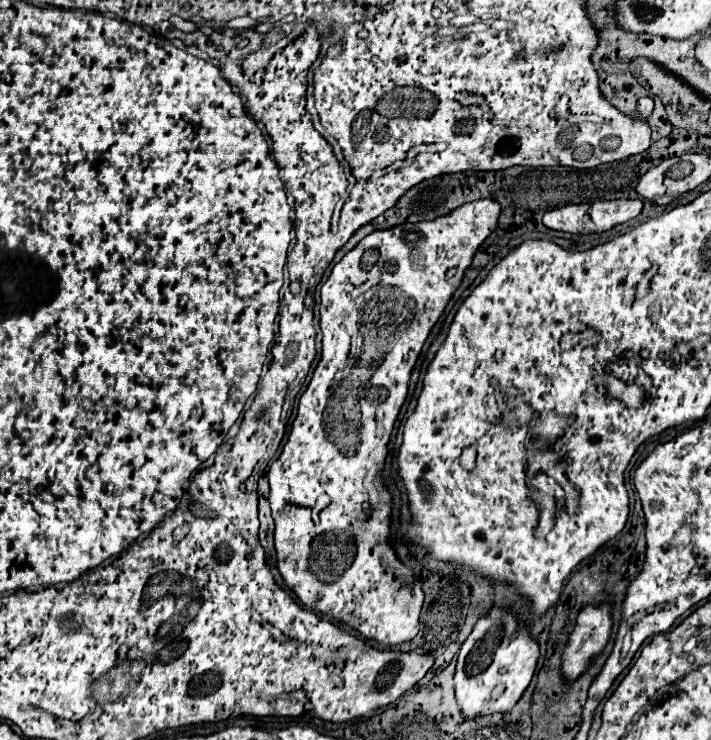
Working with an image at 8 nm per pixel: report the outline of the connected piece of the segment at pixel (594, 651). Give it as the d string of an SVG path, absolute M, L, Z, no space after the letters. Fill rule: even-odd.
M587 606L579 612L577 624L569 636L569 646L563 652L563 676L579 678L597 656L611 634L609 606Z

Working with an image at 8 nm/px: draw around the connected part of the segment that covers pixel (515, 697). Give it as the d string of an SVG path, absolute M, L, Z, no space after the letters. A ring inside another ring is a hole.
M491 608L491 612L475 624L457 656L453 682L461 716L465 720L473 720L477 716L509 712L527 690L535 674L537 658L539 646L527 634L525 626L517 622L511 612Z

